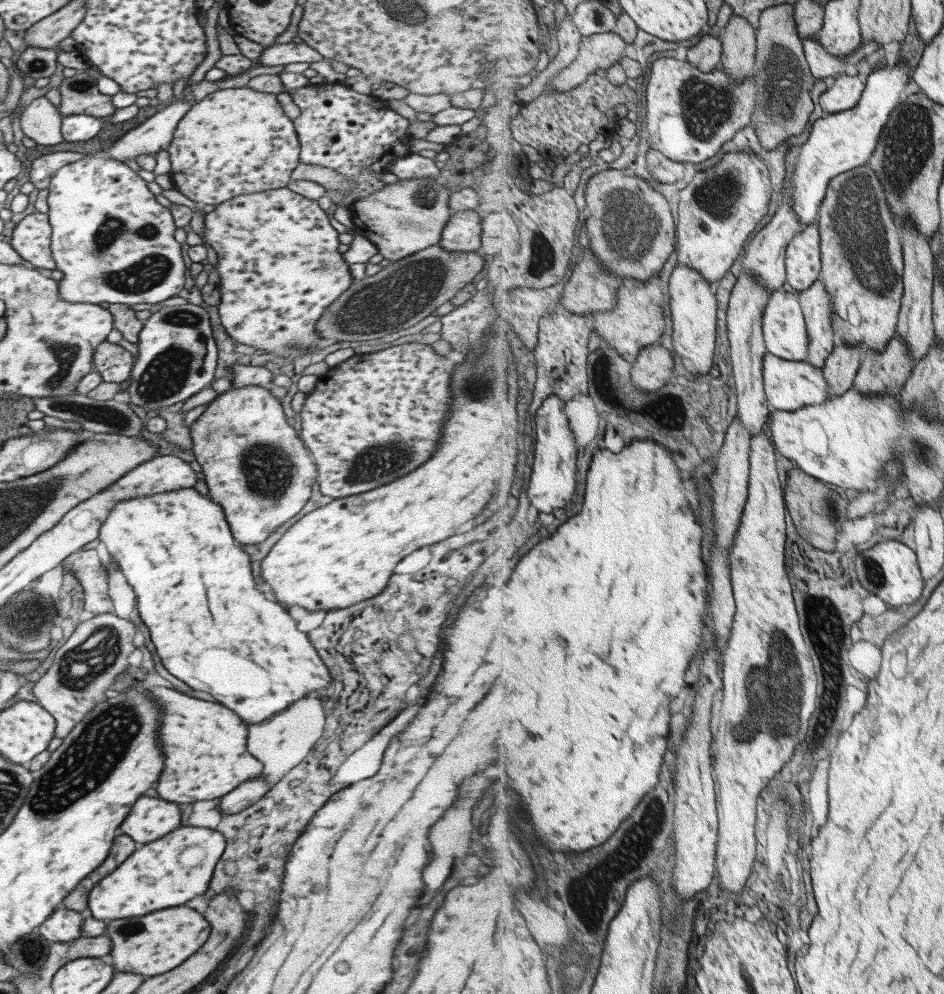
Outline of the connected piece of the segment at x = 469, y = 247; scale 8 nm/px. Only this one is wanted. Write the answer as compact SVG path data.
M478 210L451 212L437 243L449 252L477 251L480 245L481 218L482 214Z

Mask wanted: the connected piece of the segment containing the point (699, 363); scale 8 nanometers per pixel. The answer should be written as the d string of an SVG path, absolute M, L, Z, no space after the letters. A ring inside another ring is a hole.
M678 264L669 277L669 303L674 316L673 350L677 356L692 360L699 372L709 372L715 356L717 342L717 310L719 300L715 294L715 282L706 279L698 270Z

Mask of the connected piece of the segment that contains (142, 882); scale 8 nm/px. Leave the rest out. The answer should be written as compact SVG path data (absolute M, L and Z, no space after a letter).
M177 828L165 838L149 842L129 854L117 870L101 878L87 895L87 910L95 920L117 920L149 914L153 910L185 904L207 890L213 869L225 850L226 840L211 828Z

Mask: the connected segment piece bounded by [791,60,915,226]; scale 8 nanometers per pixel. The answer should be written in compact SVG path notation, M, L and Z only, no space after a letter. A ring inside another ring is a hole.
M901 60L892 68L878 68L869 74L864 96L856 108L829 113L814 124L809 140L801 146L801 157L791 177L794 209L801 224L809 226L819 221L820 210L833 179L869 163L892 113L902 104L901 94L905 94L911 84L914 71L907 61Z

